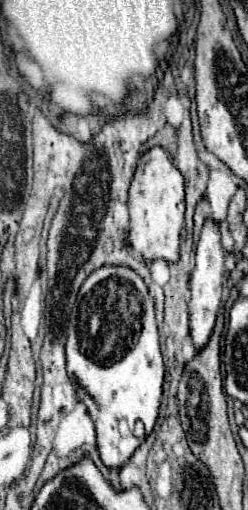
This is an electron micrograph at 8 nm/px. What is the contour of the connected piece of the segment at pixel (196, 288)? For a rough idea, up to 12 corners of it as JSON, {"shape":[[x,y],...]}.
{"shape":[[205,221],[191,275],[189,329],[209,343],[221,309],[219,225]]}

